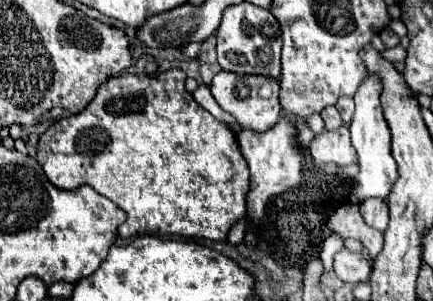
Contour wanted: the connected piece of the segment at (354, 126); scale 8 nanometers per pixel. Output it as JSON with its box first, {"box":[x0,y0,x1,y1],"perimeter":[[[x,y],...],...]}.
{"box":[349,76,399,200],"perimeter":[[[367,76],[363,80],[363,86],[359,86],[359,92],[353,96],[355,116],[353,116],[349,128],[351,128],[351,142],[359,156],[359,174],[353,182],[353,194],[357,200],[365,200],[369,196],[387,200],[391,194],[393,182],[399,178],[397,164],[391,156],[391,134],[389,134],[387,122],[381,112],[379,92],[381,92],[381,82],[377,80],[377,76]]]}

